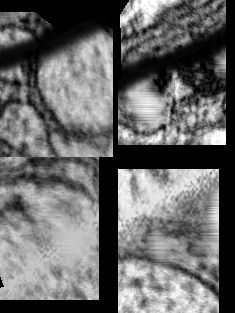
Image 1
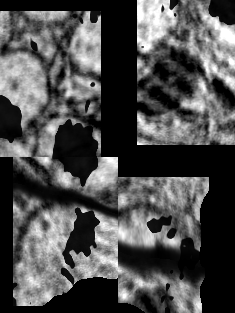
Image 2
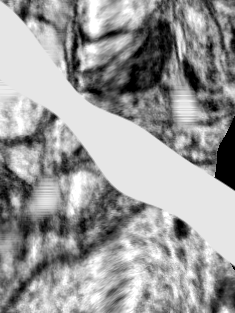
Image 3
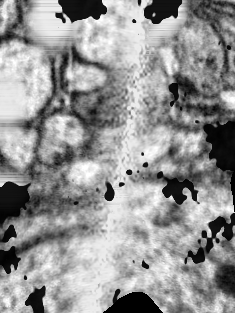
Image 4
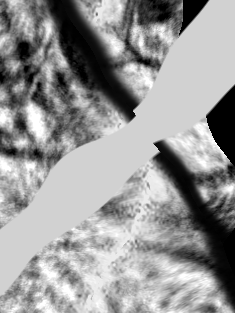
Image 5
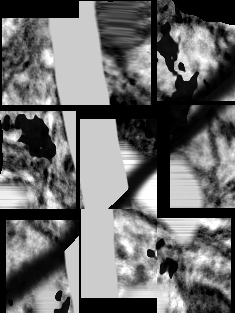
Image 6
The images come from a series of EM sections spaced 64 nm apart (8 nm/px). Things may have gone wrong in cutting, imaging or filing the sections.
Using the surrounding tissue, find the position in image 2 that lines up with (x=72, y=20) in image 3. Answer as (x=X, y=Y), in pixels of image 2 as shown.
(x=63, y=50)

